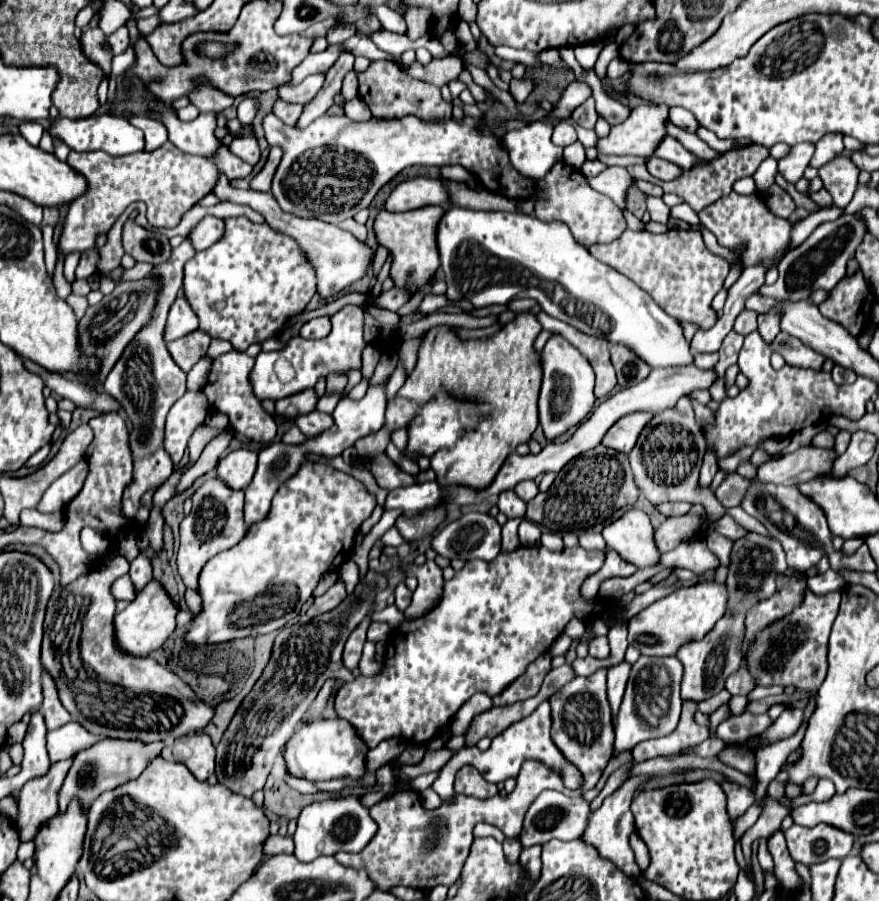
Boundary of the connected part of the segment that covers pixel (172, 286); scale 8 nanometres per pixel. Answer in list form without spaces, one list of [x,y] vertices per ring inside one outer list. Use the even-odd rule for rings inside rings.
[[[183,241],[179,247],[173,249],[173,255],[169,257],[169,261],[153,267],[153,273],[161,281],[161,299],[155,309],[155,317],[127,345],[125,353],[115,363],[115,367],[111,369],[111,373],[107,375],[107,379],[103,383],[105,391],[109,395],[113,395],[123,405],[123,411],[127,413],[127,417],[131,421],[131,441],[129,443],[131,443],[135,467],[133,467],[133,481],[125,487],[125,493],[123,493],[123,513],[127,513],[129,517],[137,515],[143,495],[147,491],[163,485],[169,479],[169,475],[173,473],[171,457],[167,457],[167,453],[163,449],[163,427],[165,427],[165,415],[169,413],[171,405],[179,397],[183,397],[183,393],[185,393],[185,375],[187,373],[183,369],[179,369],[179,365],[175,365],[175,361],[171,359],[171,355],[165,347],[165,341],[163,341],[163,329],[165,329],[169,307],[175,301],[177,291],[183,287],[183,267],[191,257],[195,257],[195,253],[197,253],[195,247],[189,241]]]

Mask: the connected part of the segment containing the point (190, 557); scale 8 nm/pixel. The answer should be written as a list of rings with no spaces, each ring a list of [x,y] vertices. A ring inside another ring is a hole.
[[[211,477],[209,481],[205,481],[203,487],[199,487],[193,493],[191,501],[193,501],[193,509],[181,521],[181,529],[179,529],[181,547],[177,553],[177,569],[185,587],[197,589],[197,577],[203,565],[219,551],[231,549],[239,539],[243,539],[247,527],[243,523],[243,491],[227,489],[227,485],[219,481],[219,477]]]

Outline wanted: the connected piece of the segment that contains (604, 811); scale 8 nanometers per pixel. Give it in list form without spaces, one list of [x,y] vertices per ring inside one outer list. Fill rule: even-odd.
[[[635,775],[631,777],[629,781],[625,781],[613,795],[609,795],[603,805],[589,817],[589,825],[583,833],[583,839],[585,843],[593,845],[601,857],[607,857],[611,859],[623,873],[627,873],[629,877],[639,877],[641,869],[639,865],[635,865],[635,857],[633,857],[633,851],[629,847],[629,835],[635,831],[634,816],[630,811],[631,799],[633,799],[633,793],[641,787],[645,787],[651,779],[657,779],[657,777],[667,777],[667,775]]]

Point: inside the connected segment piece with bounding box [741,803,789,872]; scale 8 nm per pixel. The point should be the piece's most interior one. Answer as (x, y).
(770, 821)

